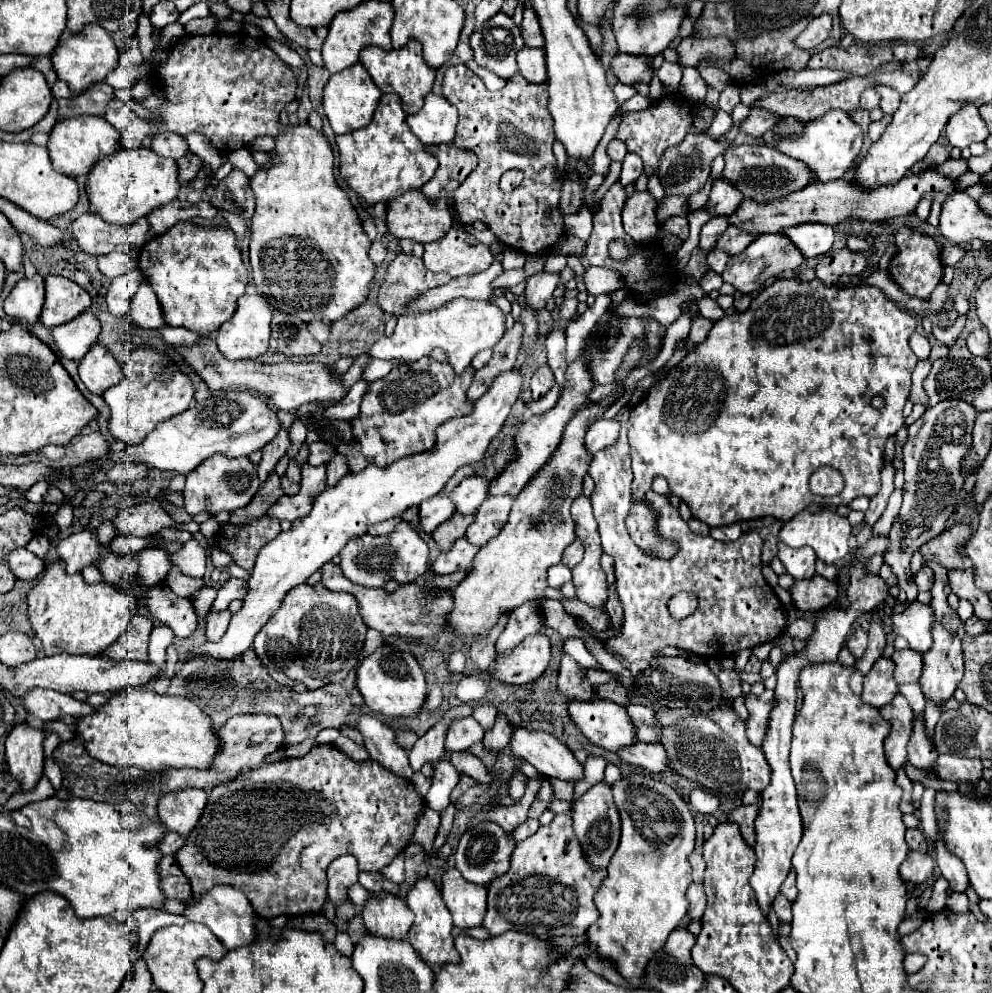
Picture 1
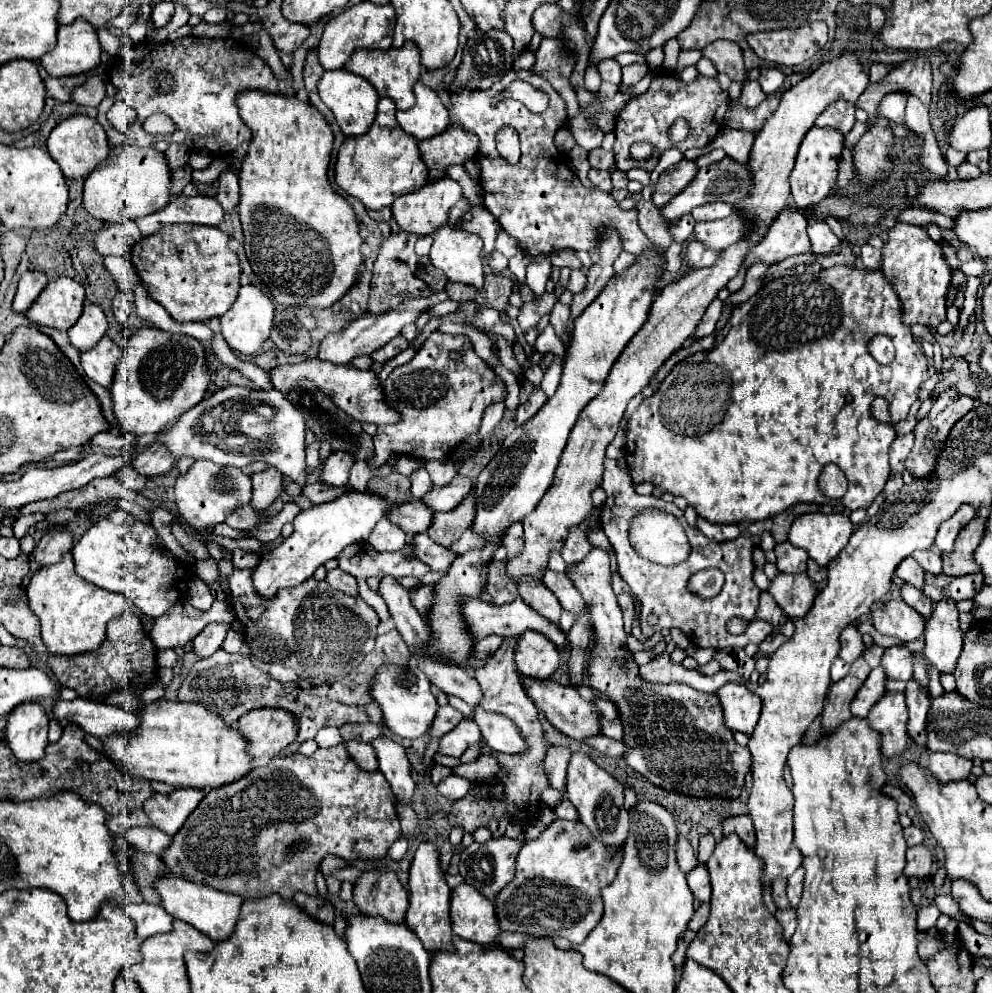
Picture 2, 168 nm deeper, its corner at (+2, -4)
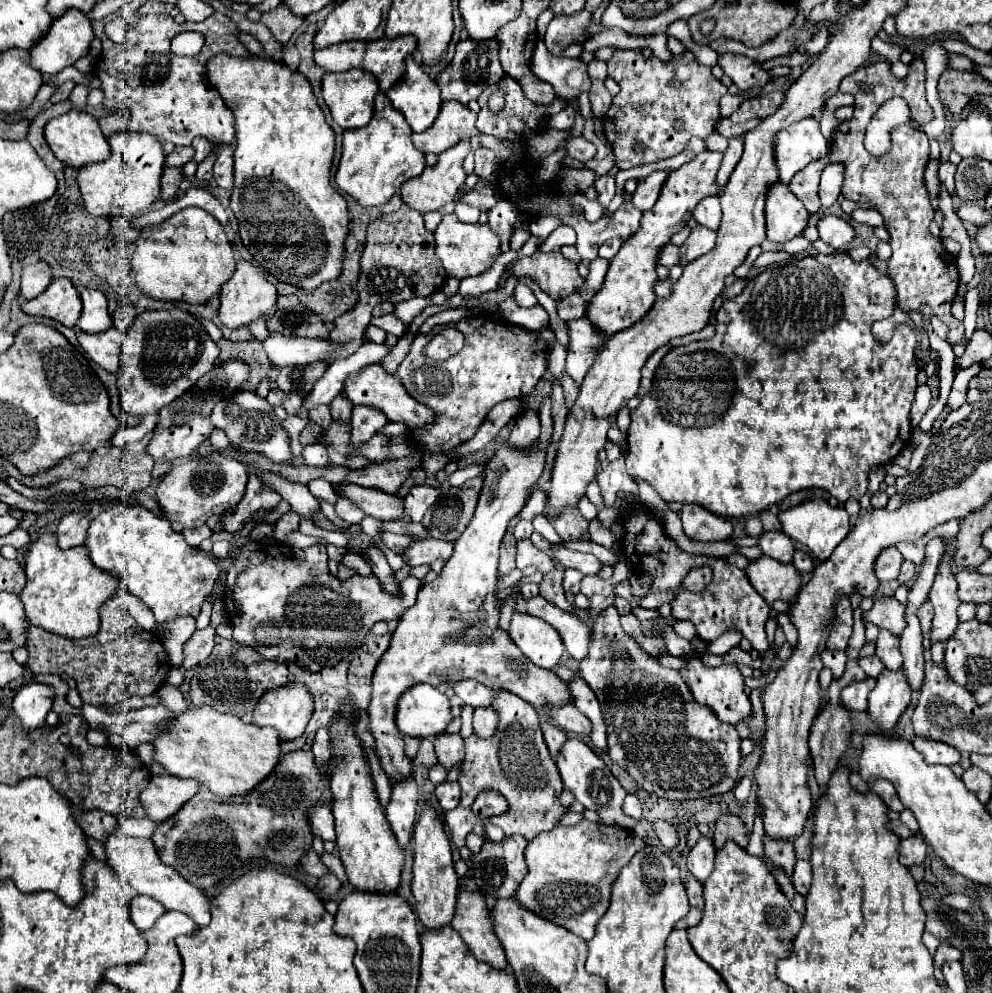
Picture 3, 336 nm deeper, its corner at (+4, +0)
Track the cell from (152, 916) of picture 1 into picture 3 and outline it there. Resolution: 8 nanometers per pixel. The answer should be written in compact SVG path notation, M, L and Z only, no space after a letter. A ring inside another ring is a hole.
M137 895L131 901L131 919L139 931L145 931L157 923L157 919L165 913L165 907L147 895Z

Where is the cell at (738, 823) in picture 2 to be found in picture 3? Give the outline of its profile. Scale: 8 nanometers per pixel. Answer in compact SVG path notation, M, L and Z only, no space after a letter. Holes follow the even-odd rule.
M721 815L715 823L715 849L719 849L727 839L733 839L737 845L749 845L749 831L737 815Z

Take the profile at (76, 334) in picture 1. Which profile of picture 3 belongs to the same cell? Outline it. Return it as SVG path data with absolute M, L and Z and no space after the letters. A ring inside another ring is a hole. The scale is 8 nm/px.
M83 289L83 311L77 323L77 329L83 333L103 333L113 325L109 313L107 313L107 299L97 289Z

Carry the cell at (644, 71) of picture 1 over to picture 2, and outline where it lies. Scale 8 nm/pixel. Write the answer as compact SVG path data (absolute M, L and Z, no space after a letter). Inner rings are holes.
M603 59L597 65L597 69L599 69L599 75L601 75L603 81L611 81L611 83L619 85L619 81L621 81L621 67L619 67L619 63L615 59Z

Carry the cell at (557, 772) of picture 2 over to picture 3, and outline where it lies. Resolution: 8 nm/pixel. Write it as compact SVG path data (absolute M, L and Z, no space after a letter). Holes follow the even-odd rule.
M547 721L541 723L541 731L543 731L545 743L547 743L547 747L549 747L549 753L551 753L551 757L555 759L555 757L559 755L561 747L563 747L563 743L567 741L567 735L565 735L559 727L555 727L555 725L547 723Z

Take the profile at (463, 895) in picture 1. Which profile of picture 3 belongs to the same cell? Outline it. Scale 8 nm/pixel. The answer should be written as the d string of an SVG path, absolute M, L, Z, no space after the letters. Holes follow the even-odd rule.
M459 891L457 911L451 927L461 935L477 959L497 969L507 969L505 951L499 943L499 937L495 935L485 897L479 891Z

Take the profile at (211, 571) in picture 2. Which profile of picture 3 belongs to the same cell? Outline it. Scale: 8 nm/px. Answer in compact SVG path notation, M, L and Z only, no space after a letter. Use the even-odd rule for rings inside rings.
M277 539L249 541L233 559L229 555L221 559L219 567L227 577L225 609L233 625L233 639L253 647L265 659L297 661L311 671L347 659L355 651L353 633L365 635L377 621L401 617L415 603L419 591L419 579L407 577L401 581L401 599L389 599L375 575L355 575L347 581L333 577L327 569L325 545L293 549ZM325 629L351 633L351 639L341 645L325 645Z

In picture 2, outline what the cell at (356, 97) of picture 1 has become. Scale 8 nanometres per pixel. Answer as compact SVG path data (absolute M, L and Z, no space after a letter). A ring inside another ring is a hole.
M339 69L339 71L325 71L323 77L319 79L319 95L323 99L323 103L333 111L341 131L351 137L351 135L363 135L375 121L377 115L377 103L379 103L379 95L375 91L375 87L371 87L371 83L367 83L367 79Z

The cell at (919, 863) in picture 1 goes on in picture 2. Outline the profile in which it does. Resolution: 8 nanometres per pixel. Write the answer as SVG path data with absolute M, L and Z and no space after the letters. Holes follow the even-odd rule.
M915 845L907 849L907 865L905 865L905 875L925 879L931 871L933 865L933 853L925 845Z

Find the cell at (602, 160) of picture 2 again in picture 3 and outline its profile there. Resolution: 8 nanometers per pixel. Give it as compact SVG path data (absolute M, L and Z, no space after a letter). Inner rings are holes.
M575 137L575 139L571 139L571 141L567 143L567 153L569 153L569 157L585 163L585 161L591 161L591 159L595 157L597 149L595 149L595 145L593 145L591 141L587 141L585 137Z

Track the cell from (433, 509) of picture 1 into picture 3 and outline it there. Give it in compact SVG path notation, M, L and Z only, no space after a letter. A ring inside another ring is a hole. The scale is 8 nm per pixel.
M343 485L341 497L355 501L365 515L371 515L379 521L397 521L405 515L403 499L379 489L365 489L357 485Z

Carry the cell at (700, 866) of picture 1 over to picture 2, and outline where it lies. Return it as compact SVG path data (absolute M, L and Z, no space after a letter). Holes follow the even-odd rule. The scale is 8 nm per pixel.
M683 835L679 837L679 843L677 843L677 863L679 863L679 867L681 867L685 873L693 871L693 867L699 863L697 857L695 857L693 847L689 845L689 841L687 841Z

